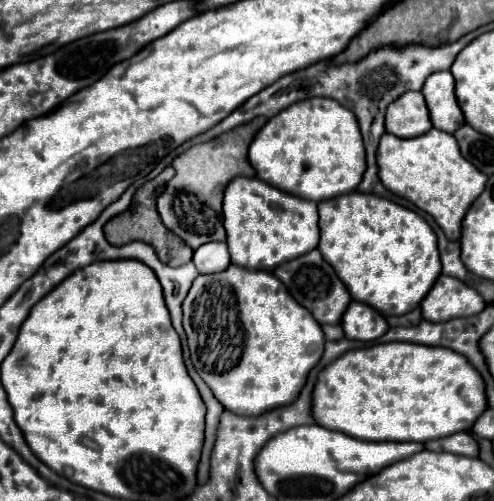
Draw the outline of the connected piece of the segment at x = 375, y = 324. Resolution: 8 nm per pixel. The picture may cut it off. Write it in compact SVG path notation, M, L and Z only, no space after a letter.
M359 302L349 304L347 312L343 314L341 326L349 340L361 340L361 342L377 340L389 328L381 312L375 312L375 308L367 308L367 304Z

